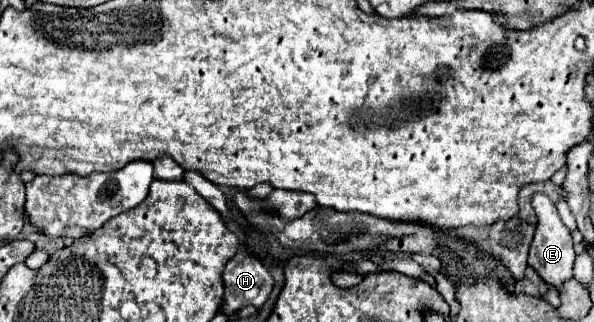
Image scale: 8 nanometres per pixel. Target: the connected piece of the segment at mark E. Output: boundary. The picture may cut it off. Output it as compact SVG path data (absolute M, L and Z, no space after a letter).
M537 192L533 194L533 210L537 214L537 228L535 228L535 236L531 242L531 250L529 250L529 266L535 268L535 272L553 286L561 286L565 280L569 280L573 276L573 262L575 262L575 252L573 252L573 240L571 240L571 232L569 228L561 222L555 204L549 200L549 196Z

